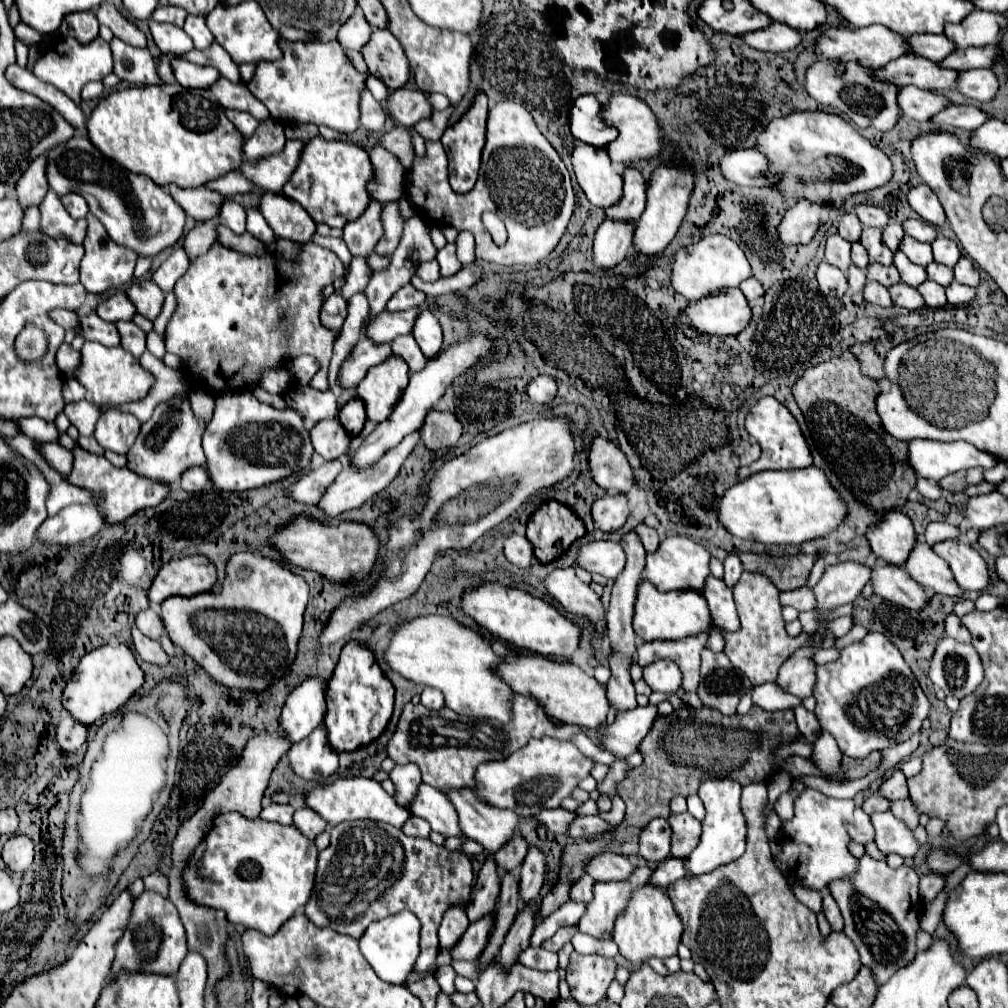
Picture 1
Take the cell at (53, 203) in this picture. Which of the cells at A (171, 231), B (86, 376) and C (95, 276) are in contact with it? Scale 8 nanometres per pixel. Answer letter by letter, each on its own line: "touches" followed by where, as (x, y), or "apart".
A: touches (55, 192)
B: apart
C: touches (87, 230)

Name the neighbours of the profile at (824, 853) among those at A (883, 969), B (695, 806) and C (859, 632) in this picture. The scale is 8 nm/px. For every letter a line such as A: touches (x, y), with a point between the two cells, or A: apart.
A: touches (845, 878)
B: apart
C: apart

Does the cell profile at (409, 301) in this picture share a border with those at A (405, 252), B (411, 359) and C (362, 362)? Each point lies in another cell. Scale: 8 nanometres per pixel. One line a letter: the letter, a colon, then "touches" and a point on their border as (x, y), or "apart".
A: touches (394, 293)
B: apart
C: apart

